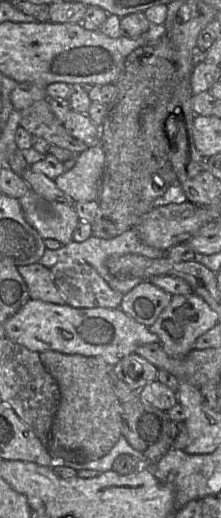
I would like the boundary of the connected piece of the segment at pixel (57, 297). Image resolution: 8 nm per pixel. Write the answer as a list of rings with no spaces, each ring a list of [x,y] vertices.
[[[38,262],[26,266],[18,266],[17,270],[27,285],[31,299],[56,305],[68,305],[65,298],[54,285],[53,275],[49,268]]]

